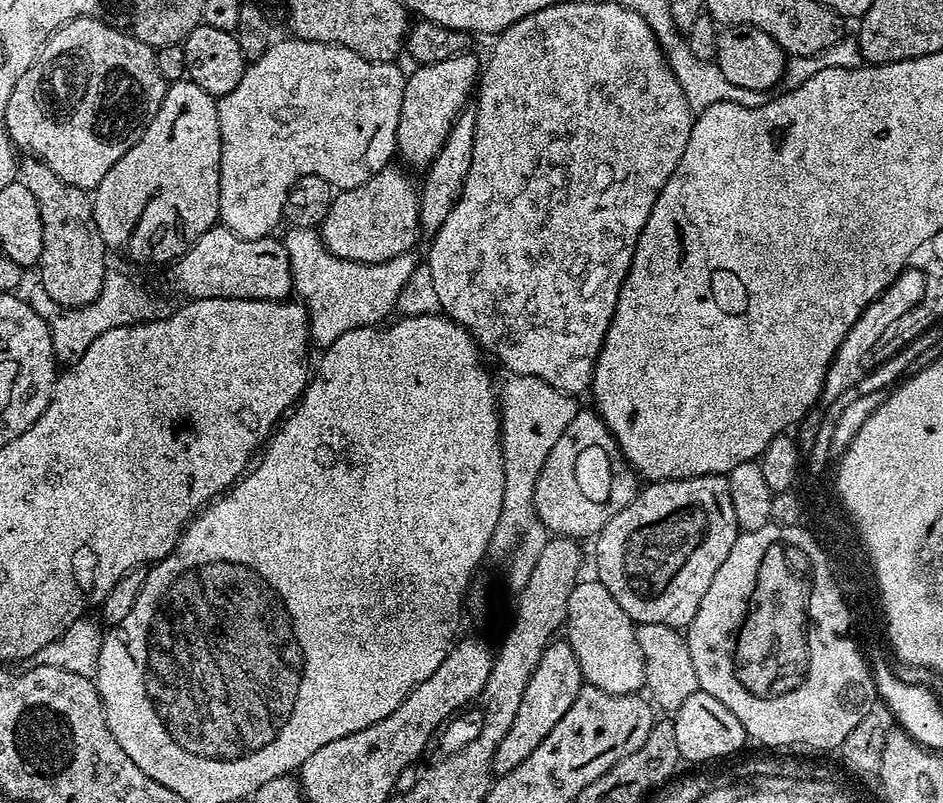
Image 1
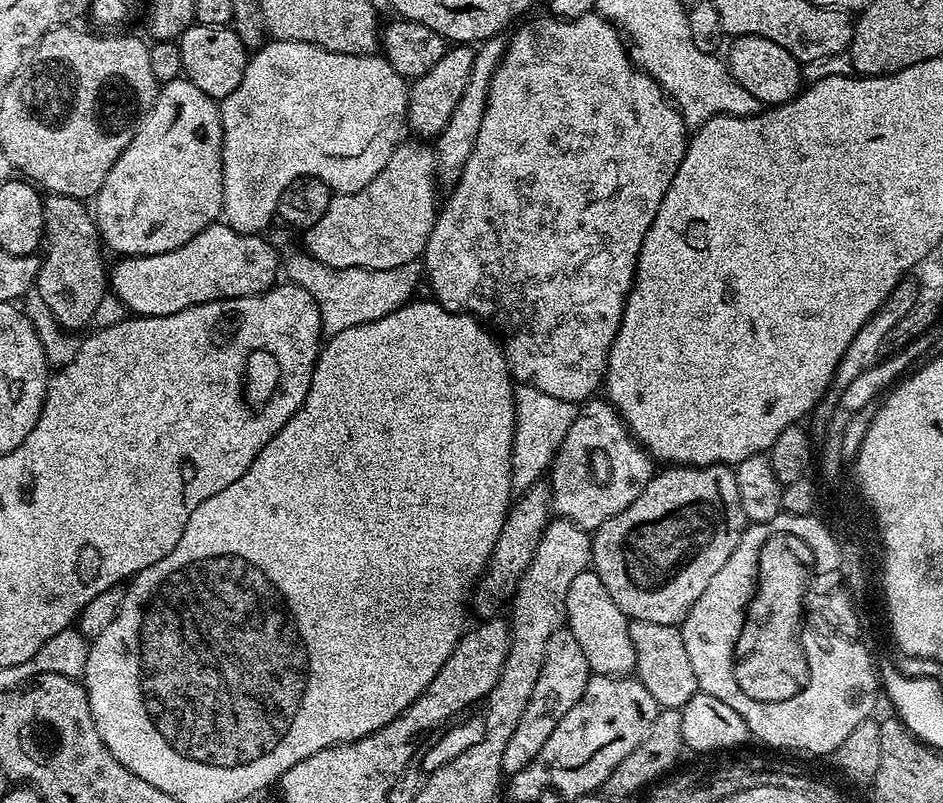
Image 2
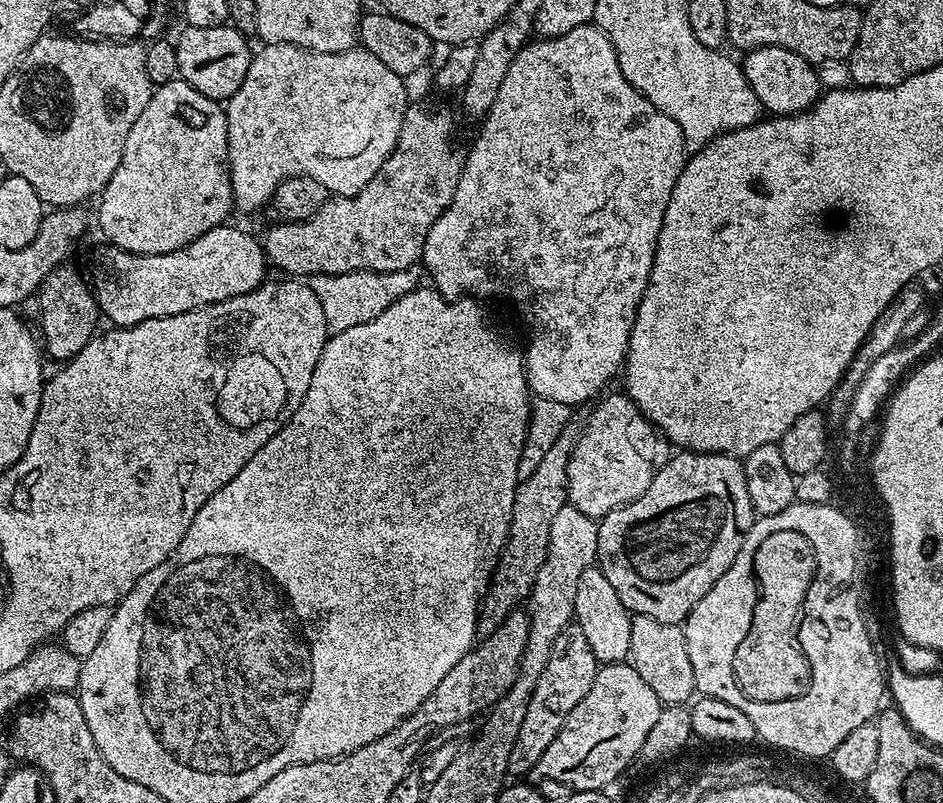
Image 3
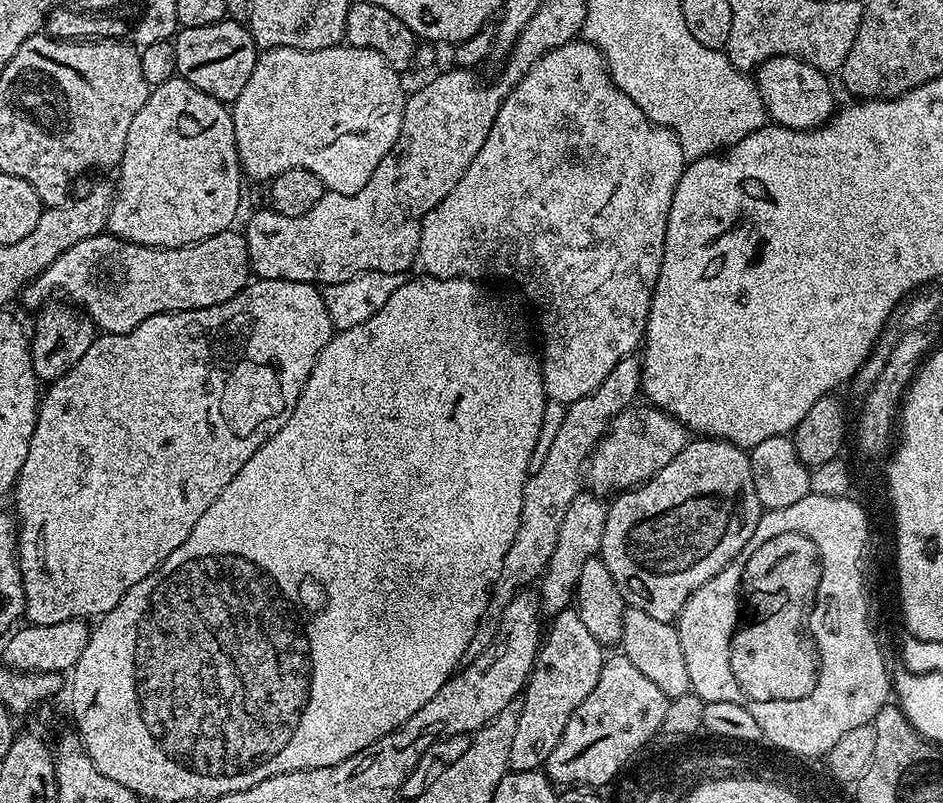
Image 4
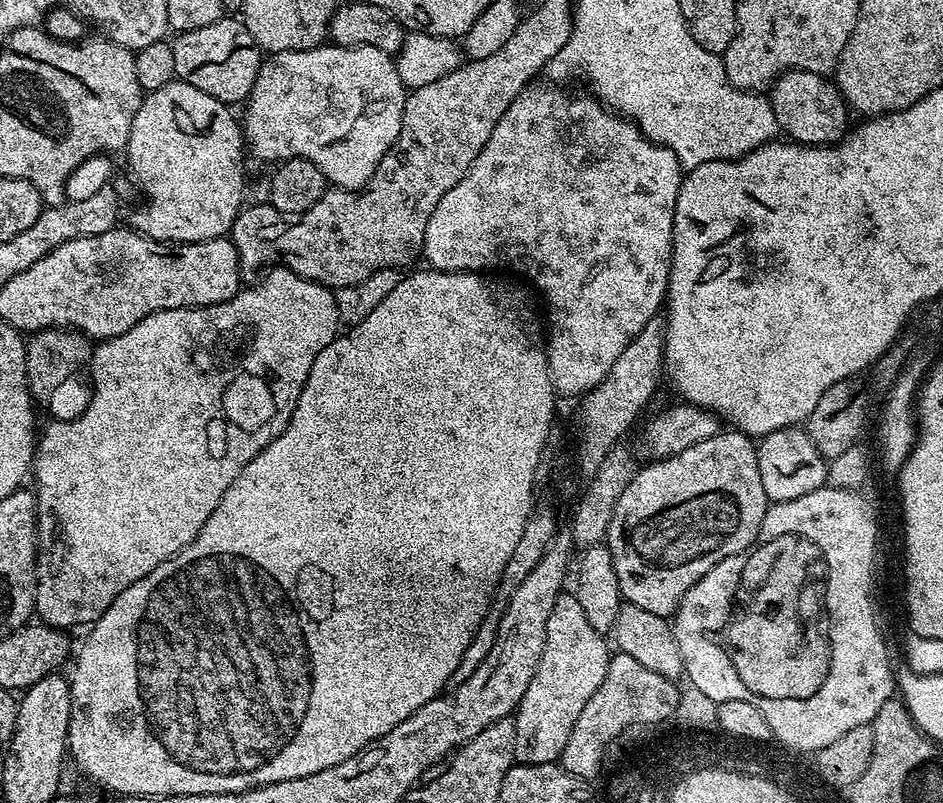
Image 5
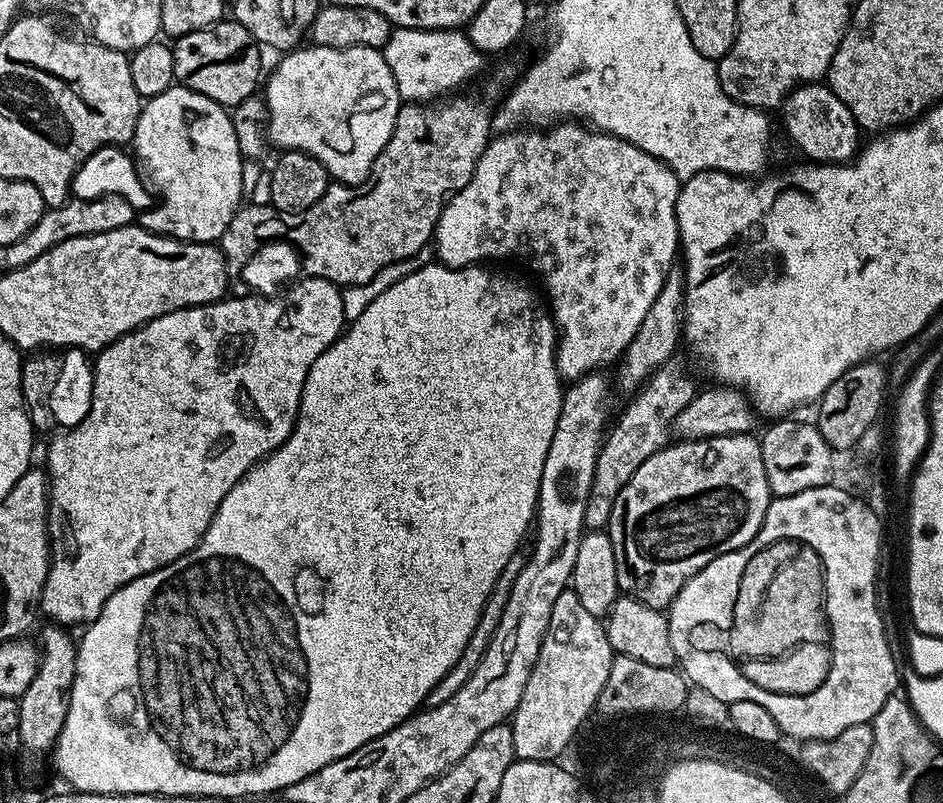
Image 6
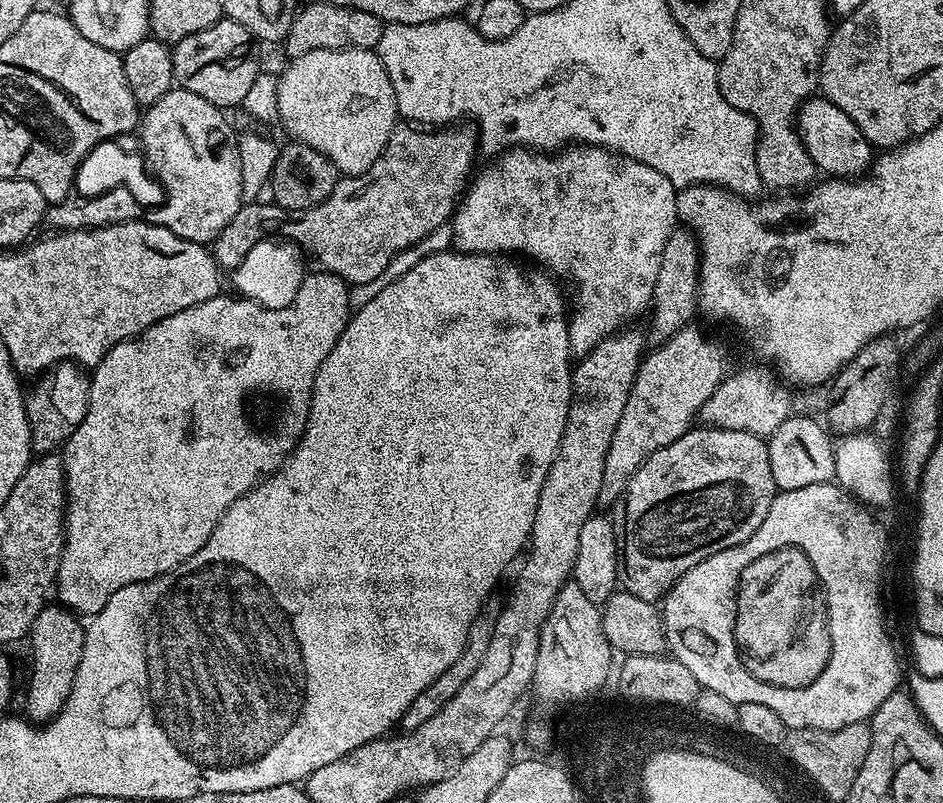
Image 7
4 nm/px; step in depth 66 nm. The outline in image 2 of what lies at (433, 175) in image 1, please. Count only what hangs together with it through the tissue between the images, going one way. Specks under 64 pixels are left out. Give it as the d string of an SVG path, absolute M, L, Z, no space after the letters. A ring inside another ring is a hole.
M501 34L483 41L476 48L474 66L470 66L470 78L466 78L466 90L462 90L462 98L458 98L458 106L454 106L454 114L450 114L450 122L435 137L436 179L445 189L451 190L460 183L460 175L470 162L470 154L474 150L474 142L478 142L478 130L482 127L482 114L486 114L486 102L490 94L490 82L502 62L508 49L509 37Z

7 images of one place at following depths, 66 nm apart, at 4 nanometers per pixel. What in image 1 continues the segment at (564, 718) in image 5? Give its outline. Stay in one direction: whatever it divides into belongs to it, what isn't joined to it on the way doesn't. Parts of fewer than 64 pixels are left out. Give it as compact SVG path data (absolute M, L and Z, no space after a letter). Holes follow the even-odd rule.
M556 638L548 645L548 649L542 654L534 674L530 674L530 682L526 682L526 694L522 694L522 703L518 706L518 715L510 730L506 730L506 738L498 742L498 750L494 750L492 759L492 771L496 776L510 774L514 766L526 762L534 750L538 750L542 738L554 730L558 718L570 710L574 698L578 698L578 690L583 688L586 681L582 670L578 666L578 658L574 656L574 650L568 645L567 639Z

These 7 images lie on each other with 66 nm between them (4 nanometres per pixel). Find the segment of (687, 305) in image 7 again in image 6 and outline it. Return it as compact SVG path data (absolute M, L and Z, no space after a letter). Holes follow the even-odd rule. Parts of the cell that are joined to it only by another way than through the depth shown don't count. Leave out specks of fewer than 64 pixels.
M673 270L669 272L662 290L658 290L658 298L650 306L646 318L642 318L642 326L638 326L638 334L626 346L624 355L619 357L615 365L616 376L614 384L627 394L632 394L641 386L648 383L648 379L656 373L661 365L673 359L676 343L682 340L682 309L684 306L684 274L683 271Z

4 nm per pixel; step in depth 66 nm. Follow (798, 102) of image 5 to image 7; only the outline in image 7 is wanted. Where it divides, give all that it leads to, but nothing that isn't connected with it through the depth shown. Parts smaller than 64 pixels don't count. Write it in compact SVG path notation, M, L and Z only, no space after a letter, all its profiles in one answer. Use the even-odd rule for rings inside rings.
M813 95L800 105L796 113L796 131L800 133L800 140L806 146L810 158L825 177L860 178L874 163L874 149L862 130L858 130L858 126L850 122L850 117L838 110L838 106L825 100L823 95Z

